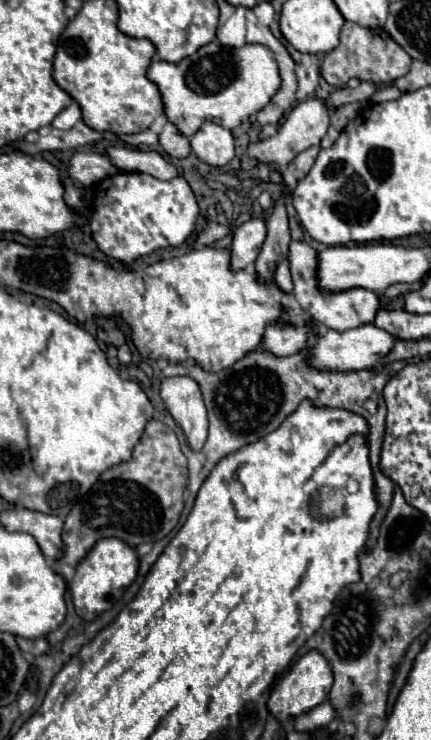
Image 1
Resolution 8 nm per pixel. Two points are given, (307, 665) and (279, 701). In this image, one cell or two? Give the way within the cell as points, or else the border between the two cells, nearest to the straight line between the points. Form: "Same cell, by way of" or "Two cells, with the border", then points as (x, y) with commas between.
Same cell, by way of (276, 696)

